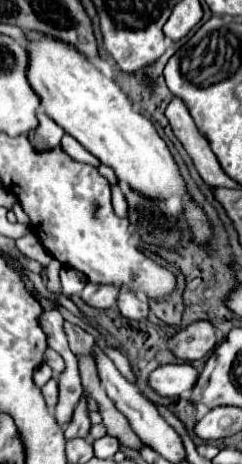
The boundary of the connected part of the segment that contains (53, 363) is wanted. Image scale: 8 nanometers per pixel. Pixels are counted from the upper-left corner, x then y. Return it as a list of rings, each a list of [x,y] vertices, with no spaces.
[[[52,348],[46,350],[44,362],[54,370],[54,374],[60,374],[60,372],[64,370],[64,360],[62,360],[62,356],[60,356],[56,350],[52,350]]]

